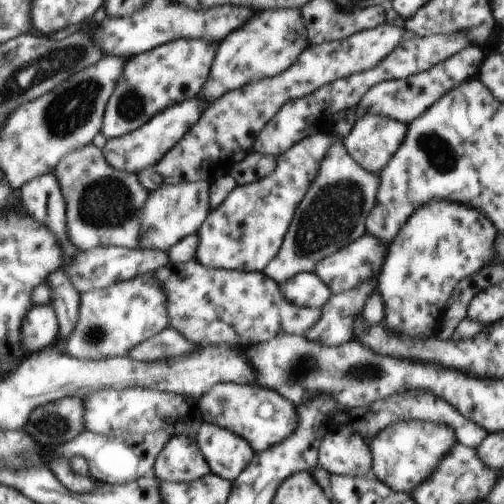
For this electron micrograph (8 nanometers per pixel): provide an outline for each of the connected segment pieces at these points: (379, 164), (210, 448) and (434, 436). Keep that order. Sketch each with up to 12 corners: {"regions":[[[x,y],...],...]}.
{"regions":[[[370,112],[342,142],[378,174],[405,140],[407,125]],[[202,422],[197,444],[211,473],[230,482],[255,456],[246,440]],[[443,423],[387,425],[367,446],[373,474],[406,493],[456,443]]]}

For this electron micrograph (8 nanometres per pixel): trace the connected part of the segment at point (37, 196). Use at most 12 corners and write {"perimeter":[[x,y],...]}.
{"perimeter":[[54,173],[19,190],[23,210],[55,238],[62,268],[69,240],[66,202]]}

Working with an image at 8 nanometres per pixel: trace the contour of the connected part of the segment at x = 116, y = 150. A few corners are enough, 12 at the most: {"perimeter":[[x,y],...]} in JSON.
{"perimeter":[[202,97],[167,107],[103,147],[114,169],[154,167],[208,109]]}

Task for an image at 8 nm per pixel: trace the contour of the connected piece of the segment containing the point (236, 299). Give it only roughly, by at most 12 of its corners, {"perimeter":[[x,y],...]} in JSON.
{"perimeter":[[197,261],[155,271],[194,345],[303,335],[321,308],[263,272]]}

